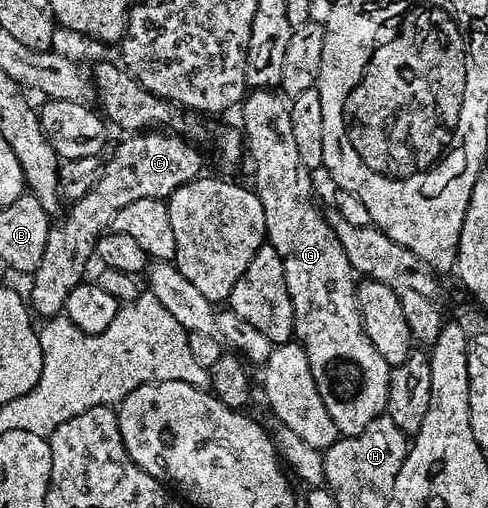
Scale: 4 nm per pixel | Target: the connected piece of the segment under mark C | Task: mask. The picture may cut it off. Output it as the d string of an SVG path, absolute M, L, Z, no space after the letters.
M138 131L127 137L130 137L127 141L119 143L110 162L103 164L100 179L92 191L84 199L73 202L58 222L63 221L50 230L40 267L29 278L28 301L42 319L59 316L65 310L70 289L82 284L87 276L86 260L95 256L97 241L110 229L112 219L116 219L122 208L136 203L136 199L168 199L184 183L196 180L203 172L202 153L198 150L201 148L185 136L170 131Z

